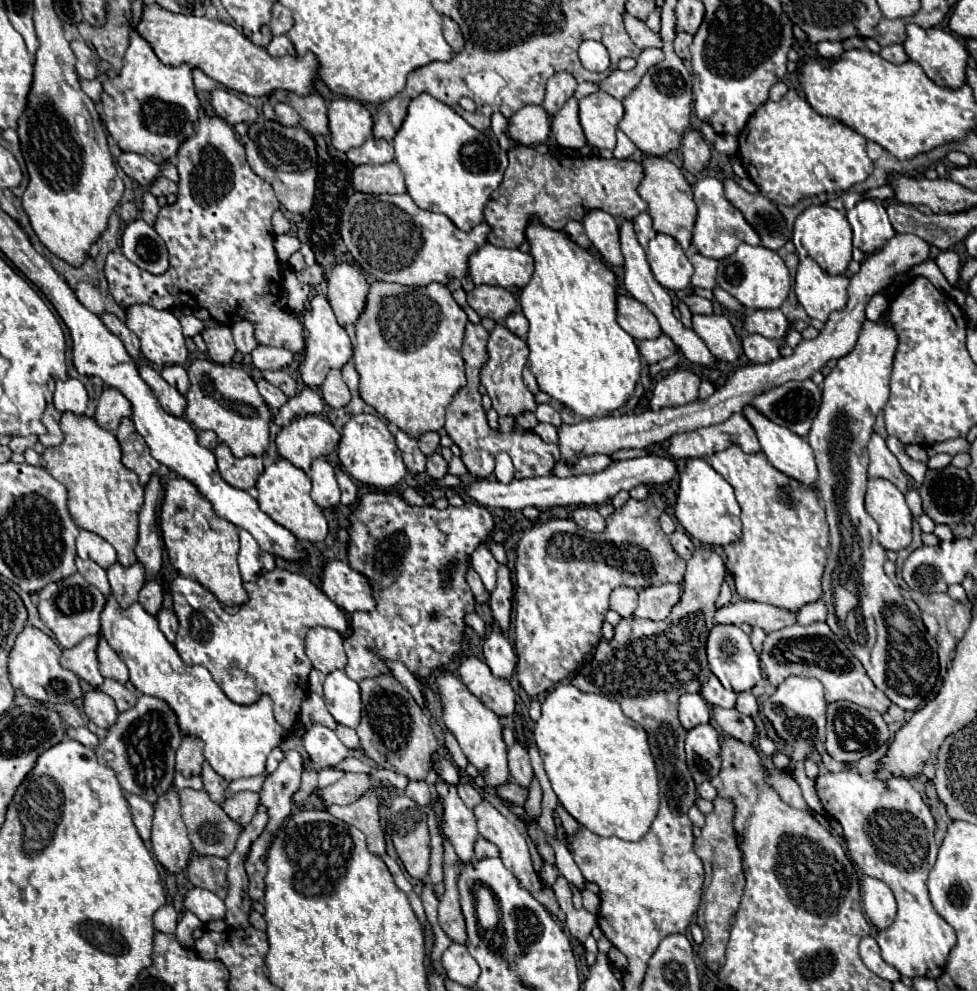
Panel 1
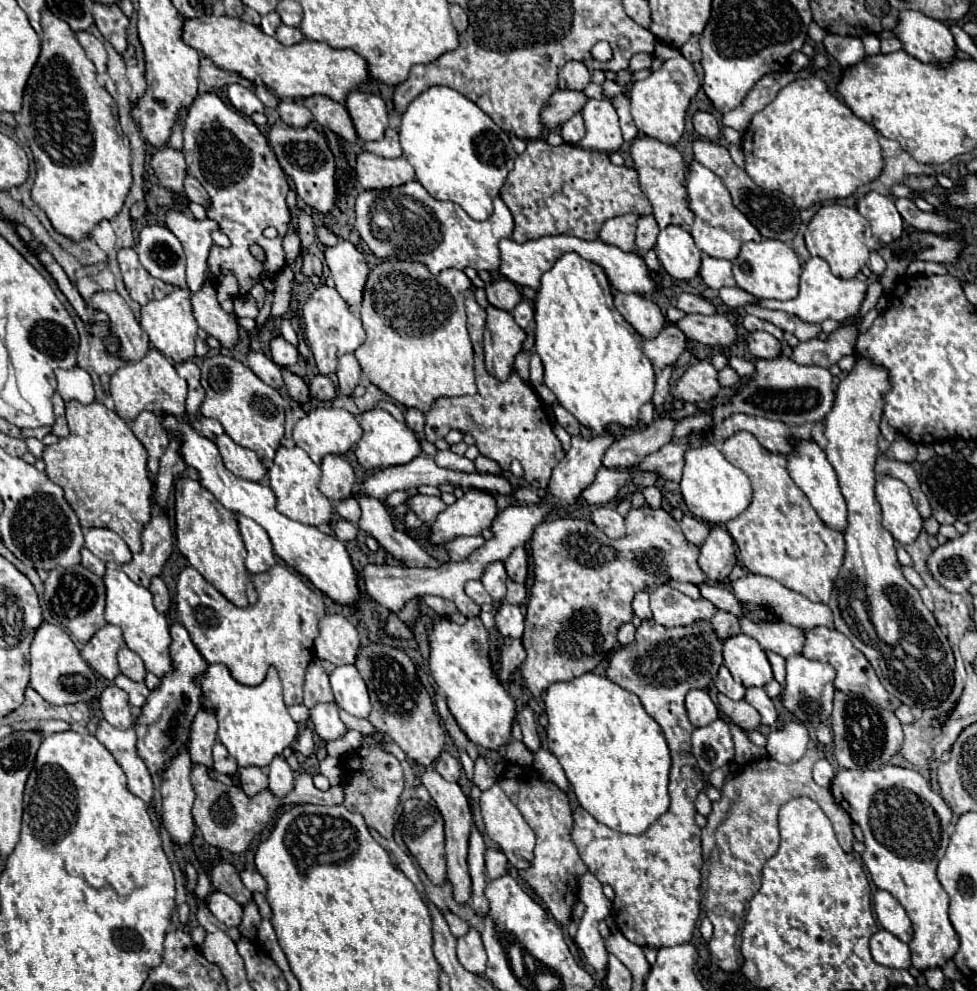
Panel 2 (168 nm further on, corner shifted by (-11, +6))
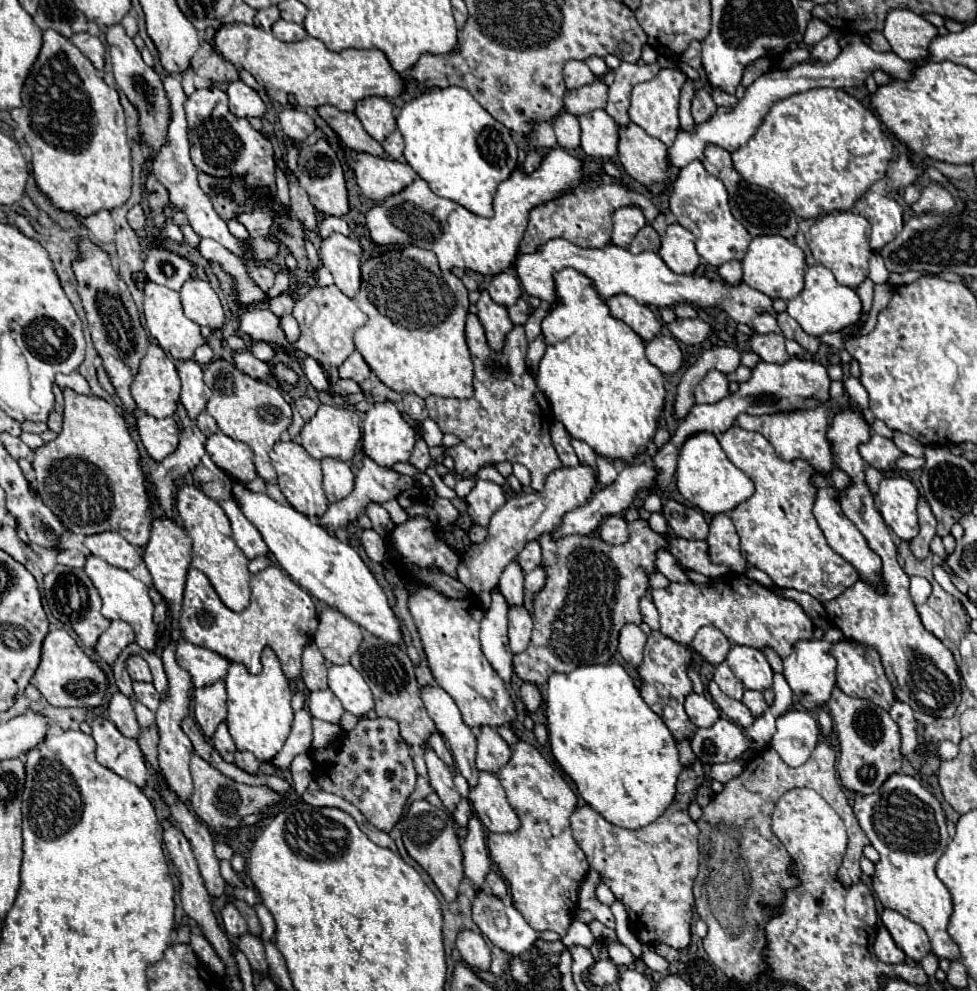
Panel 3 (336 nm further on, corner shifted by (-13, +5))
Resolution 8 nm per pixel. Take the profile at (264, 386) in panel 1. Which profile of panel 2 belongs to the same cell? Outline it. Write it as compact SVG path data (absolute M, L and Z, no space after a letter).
M251 352L251 354L247 356L247 364L249 364L249 368L251 368L265 384L273 386L275 390L281 390L281 388L285 386L283 378L281 378L281 368L279 368L271 358L267 358L265 354L261 354L261 352Z

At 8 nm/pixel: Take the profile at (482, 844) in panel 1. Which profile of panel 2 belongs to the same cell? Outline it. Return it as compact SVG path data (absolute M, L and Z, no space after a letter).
M487 848L487 852L485 852L485 866L487 866L487 876L489 878L497 878L497 876L505 874L507 858L505 858L505 854L501 850Z

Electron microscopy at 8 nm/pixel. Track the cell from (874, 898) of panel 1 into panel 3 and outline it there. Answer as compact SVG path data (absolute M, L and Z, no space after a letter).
M885 909L880 918L883 925L889 929L897 947L903 949L903 953L907 957L911 957L913 961L921 961L925 955L929 955L931 943L921 925L905 919L903 915L899 915L897 911L891 911L891 909Z

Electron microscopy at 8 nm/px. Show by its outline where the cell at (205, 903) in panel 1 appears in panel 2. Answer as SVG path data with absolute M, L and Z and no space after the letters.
M211 892L207 898L207 908L213 912L213 916L223 922L227 928L231 926L239 926L241 916L243 916L243 908L227 894L223 892Z

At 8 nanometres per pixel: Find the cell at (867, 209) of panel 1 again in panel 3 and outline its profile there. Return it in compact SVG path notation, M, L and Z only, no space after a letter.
M873 191L865 193L865 217L873 227L869 237L873 251L885 247L901 233L903 227L901 215L903 215L901 207L893 197L877 195Z

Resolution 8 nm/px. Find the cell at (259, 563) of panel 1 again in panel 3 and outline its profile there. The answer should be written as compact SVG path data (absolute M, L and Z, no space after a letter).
M229 497L229 499L219 499L217 503L223 507L225 515L229 517L231 529L233 529L233 539L235 539L237 547L245 553L245 557L247 557L247 559L253 559L253 557L257 557L257 555L267 553L267 545L265 545L261 533L259 533L257 527L243 515L243 511L241 511L241 507L235 503L235 499L231 499L231 497Z

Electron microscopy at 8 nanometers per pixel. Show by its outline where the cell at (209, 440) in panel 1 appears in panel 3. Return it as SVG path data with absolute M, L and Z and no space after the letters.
M201 413L201 415L197 417L197 425L199 425L201 433L203 433L203 435L207 435L207 437L219 431L219 429L217 429L217 423L215 423L215 419L213 419L209 413Z

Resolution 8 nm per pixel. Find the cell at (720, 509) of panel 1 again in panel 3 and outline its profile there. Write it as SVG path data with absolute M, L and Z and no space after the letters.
M707 431L693 433L683 443L683 447L679 451L675 479L677 479L679 493L687 501L691 501L695 507L699 507L701 511L711 513L711 515L727 513L727 511L735 509L739 503L747 501L755 493L753 481L727 459L717 437Z

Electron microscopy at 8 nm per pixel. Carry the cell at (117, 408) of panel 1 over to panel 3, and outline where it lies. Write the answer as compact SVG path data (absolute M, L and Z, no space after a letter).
M151 343L131 385L137 409L157 419L171 417L177 409L179 391L181 381L173 359L159 345Z

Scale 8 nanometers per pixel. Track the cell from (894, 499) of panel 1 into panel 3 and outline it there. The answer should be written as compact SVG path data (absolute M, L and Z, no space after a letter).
M885 477L879 493L879 513L901 541L911 541L919 533L917 503L919 489L905 477Z

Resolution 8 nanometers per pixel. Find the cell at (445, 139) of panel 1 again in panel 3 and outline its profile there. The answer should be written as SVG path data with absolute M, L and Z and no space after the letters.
M463 87L429 89L397 115L405 139L405 161L439 197L451 199L475 215L493 215L493 197L501 181L517 167L517 145L511 133L489 115Z

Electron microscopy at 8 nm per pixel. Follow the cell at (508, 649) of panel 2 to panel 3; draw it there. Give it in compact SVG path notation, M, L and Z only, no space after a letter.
M509 605L507 615L509 615L509 645L511 645L511 651L521 653L521 651L525 651L525 647L529 645L529 639L531 639L531 629L533 629L531 615L523 605L521 607Z

